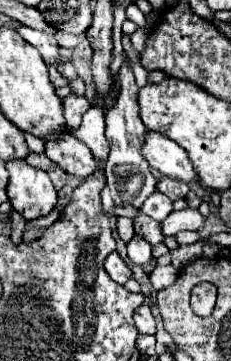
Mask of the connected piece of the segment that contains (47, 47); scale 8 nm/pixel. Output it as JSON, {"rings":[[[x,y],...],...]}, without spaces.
{"rings":[[[24,25],[18,27],[18,33],[30,45],[34,45],[40,51],[40,55],[44,57],[48,67],[54,67],[54,69],[58,69],[62,73],[62,61],[60,61],[60,53],[58,53],[60,47],[58,47],[58,41],[56,41],[54,35],[48,35],[48,33],[42,33],[42,31],[34,31],[34,29],[24,27]]]}

